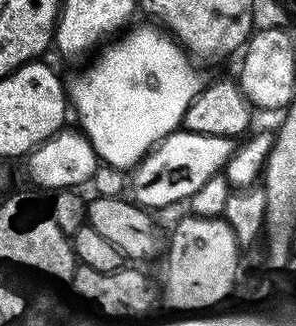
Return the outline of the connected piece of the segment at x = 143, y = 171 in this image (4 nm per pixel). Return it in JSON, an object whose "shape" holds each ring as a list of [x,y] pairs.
{"shape":[[[178,129],[171,134],[165,136],[157,144],[156,147],[145,155],[144,158],[136,164],[128,174],[127,185],[130,196],[136,204],[139,204],[147,209],[153,207],[167,207],[173,205],[191,195],[196,196],[203,184],[207,182],[213,174],[222,172],[230,161],[229,151],[226,151],[225,144],[230,143],[231,139],[228,135],[209,135],[195,133],[194,131],[186,131]]]}

